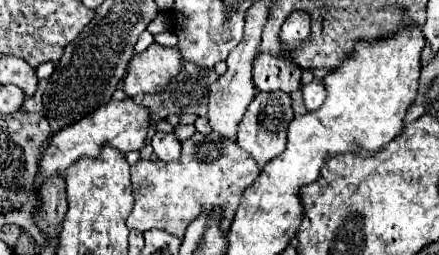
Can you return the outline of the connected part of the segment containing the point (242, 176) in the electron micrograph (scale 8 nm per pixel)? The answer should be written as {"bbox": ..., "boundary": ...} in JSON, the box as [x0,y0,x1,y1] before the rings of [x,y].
{"bbox":[128,131,260,237],"boundary":[[[196,131],[190,139],[182,141],[182,155],[178,161],[162,163],[162,161],[144,161],[142,159],[130,167],[130,175],[132,175],[132,193],[134,193],[136,203],[128,217],[128,227],[136,229],[140,233],[144,233],[148,229],[162,229],[162,231],[168,231],[170,235],[182,237],[188,223],[192,219],[196,219],[196,215],[202,209],[210,209],[210,207],[218,207],[218,205],[226,205],[226,227],[230,227],[230,221],[240,203],[240,197],[242,197],[244,189],[256,181],[256,177],[260,175],[260,167],[254,163],[254,159],[250,159],[250,155],[246,155],[246,151],[242,151],[238,147],[236,141],[218,139],[218,133],[214,133],[214,131],[210,135],[202,135]]]}

